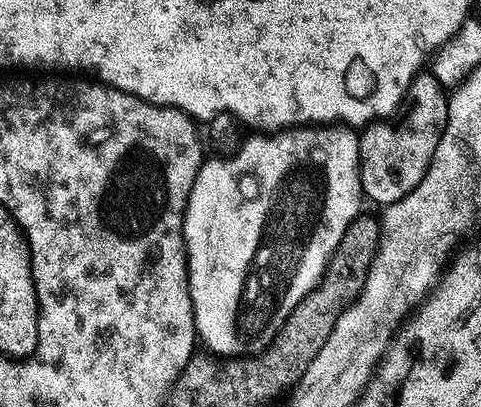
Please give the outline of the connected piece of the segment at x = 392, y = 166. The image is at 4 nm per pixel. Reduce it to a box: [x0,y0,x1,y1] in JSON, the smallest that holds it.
[358,74,448,206]

